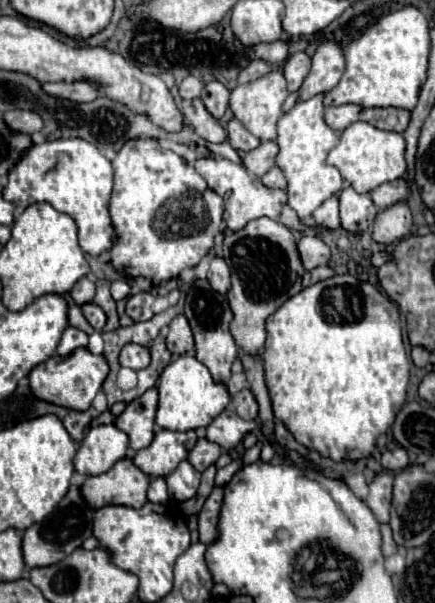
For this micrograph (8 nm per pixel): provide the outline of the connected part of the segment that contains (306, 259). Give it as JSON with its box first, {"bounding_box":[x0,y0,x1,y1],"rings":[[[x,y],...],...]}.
{"bounding_box":[297,234,331,270],"rings":[[[305,234],[305,236],[297,242],[297,248],[299,248],[301,262],[303,262],[305,270],[313,270],[313,268],[317,268],[317,266],[327,266],[329,258],[331,258],[329,246],[327,246],[321,238],[311,236],[311,234]]]}

